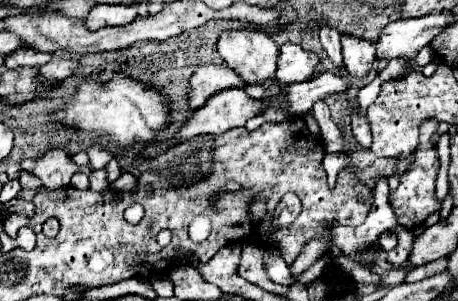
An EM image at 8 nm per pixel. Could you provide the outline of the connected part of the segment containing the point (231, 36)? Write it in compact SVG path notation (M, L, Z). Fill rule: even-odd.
M227 30L219 36L217 50L225 64L249 86L263 84L275 74L279 48L275 40L261 30Z

